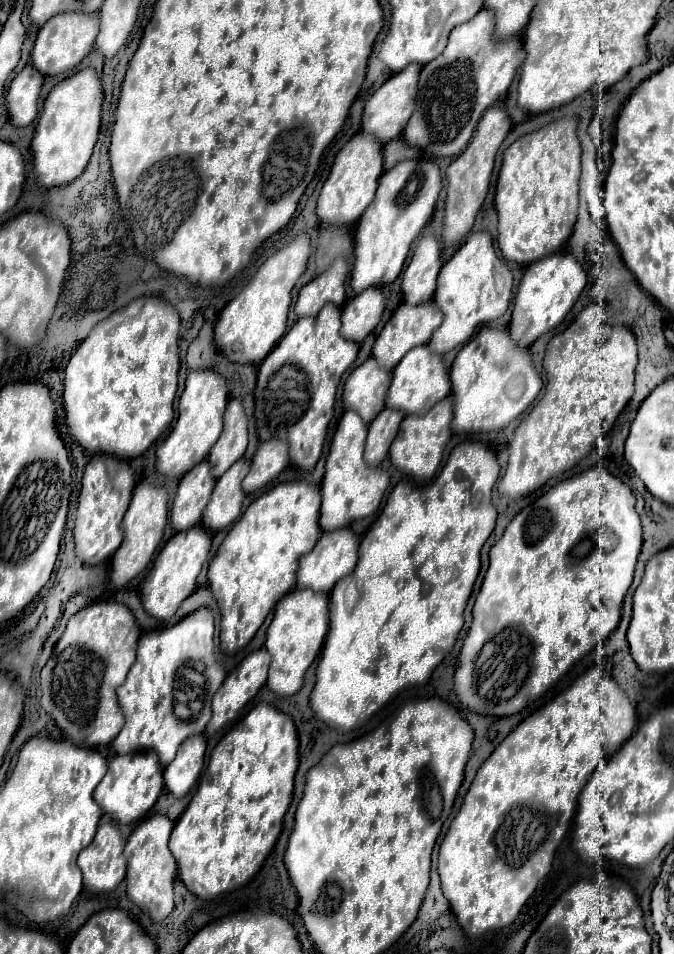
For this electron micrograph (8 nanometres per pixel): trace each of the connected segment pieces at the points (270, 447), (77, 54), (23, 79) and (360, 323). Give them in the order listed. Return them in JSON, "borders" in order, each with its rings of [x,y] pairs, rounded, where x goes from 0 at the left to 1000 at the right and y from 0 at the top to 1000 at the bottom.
{"borders":[[[[418,460],[392,462],[383,469],[383,477],[377,475],[371,494],[359,504],[359,513],[365,517],[377,517],[401,506],[421,490],[427,487],[427,464]]],[[[89,14],[77,18],[59,32],[47,51],[47,68],[62,79],[86,79],[110,72],[136,51],[145,35],[145,16],[128,14]]],[[[39,68],[15,87],[9,110],[24,133],[39,133],[53,125],[62,85],[65,81],[47,68]]],[[[549,301],[516,316],[507,324],[507,343],[504,351],[537,360],[546,349],[561,341],[570,326],[570,309],[561,301]]]]}

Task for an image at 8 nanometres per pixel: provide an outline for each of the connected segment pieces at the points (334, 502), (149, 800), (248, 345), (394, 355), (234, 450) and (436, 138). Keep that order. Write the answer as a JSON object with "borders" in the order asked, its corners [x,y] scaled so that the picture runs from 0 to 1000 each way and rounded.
{"borders":[[[[513,431],[499,448],[490,464],[490,475],[484,481],[484,496],[478,502],[478,534],[475,552],[478,557],[499,557],[519,550],[528,544],[540,544],[561,536],[570,515],[576,510],[576,498],[564,490],[552,492],[540,485],[540,462],[546,445],[534,439],[528,431]]],[[[228,787],[199,789],[199,791],[172,791],[160,802],[160,810],[139,827],[139,838],[151,846],[154,852],[169,856],[175,863],[187,865],[187,863],[202,863],[217,856],[217,852],[231,842],[240,825],[243,825],[240,804]]],[[[445,244],[412,265],[398,269],[383,282],[383,286],[374,290],[374,295],[353,307],[353,311],[344,313],[329,324],[326,334],[318,343],[318,360],[338,378],[386,383],[392,374],[407,366],[407,362],[424,347],[433,303],[454,282],[457,267],[460,267],[460,248],[457,244]]],[[[641,316],[623,318],[623,320],[602,320],[602,318],[593,320],[585,326],[582,334],[570,341],[567,349],[561,351],[561,355],[558,355],[555,364],[552,364],[552,374],[558,378],[564,378],[564,383],[573,389],[582,389],[608,366],[614,366],[620,362],[632,362],[638,357],[638,353],[641,353],[644,345],[653,341],[653,336],[656,336],[653,326],[647,324],[647,320]]],[[[341,418],[332,433],[332,450],[326,462],[309,477],[312,494],[318,502],[326,502],[365,473],[368,469],[368,441],[356,418]]],[[[721,9],[709,12],[694,24],[674,28],[659,56],[623,74],[617,114],[596,137],[599,148],[647,165],[682,162],[712,121],[751,100],[774,64],[777,51],[769,39],[745,45],[730,43],[730,14]]]]}

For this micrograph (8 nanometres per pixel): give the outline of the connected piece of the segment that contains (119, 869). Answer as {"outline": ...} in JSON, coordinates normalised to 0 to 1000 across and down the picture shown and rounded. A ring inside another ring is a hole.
{"outline":[[[166,863],[148,865],[136,886],[116,896],[125,930],[134,936],[160,936],[178,928],[187,919],[187,900],[181,892],[184,879],[178,869]]]}

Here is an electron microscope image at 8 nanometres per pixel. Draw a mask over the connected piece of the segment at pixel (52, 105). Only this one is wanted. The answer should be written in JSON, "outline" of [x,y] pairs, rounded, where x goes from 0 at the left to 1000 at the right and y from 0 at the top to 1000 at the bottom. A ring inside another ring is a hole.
{"outline":[[[136,70],[98,81],[74,95],[47,146],[50,179],[62,196],[101,194],[128,177],[148,137],[148,114],[151,87]]]}

